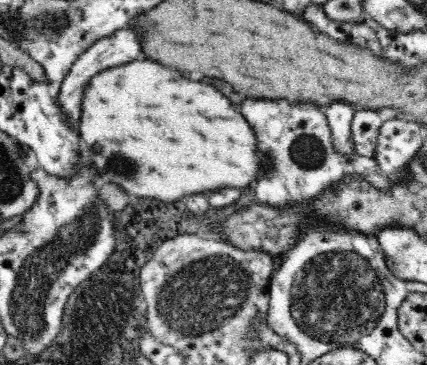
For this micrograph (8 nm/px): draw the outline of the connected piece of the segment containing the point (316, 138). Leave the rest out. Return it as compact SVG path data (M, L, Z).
M247 97L241 103L240 113L256 132L258 149L274 159L274 169L268 167L268 171L256 183L258 203L285 210L298 203L308 203L310 199L323 198L326 192L339 186L348 165L344 156L340 156L332 146L332 134L324 109L316 109L314 105L308 105L308 102L292 106L284 99L262 100Z

